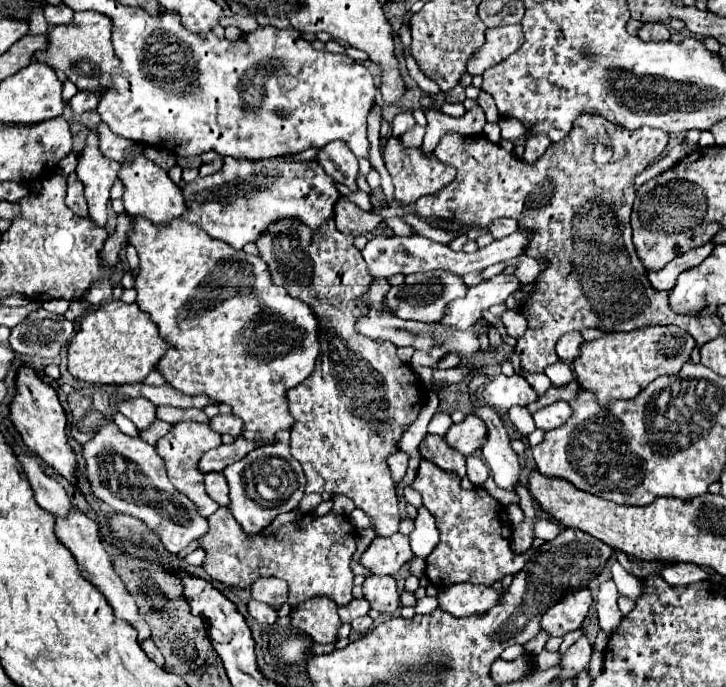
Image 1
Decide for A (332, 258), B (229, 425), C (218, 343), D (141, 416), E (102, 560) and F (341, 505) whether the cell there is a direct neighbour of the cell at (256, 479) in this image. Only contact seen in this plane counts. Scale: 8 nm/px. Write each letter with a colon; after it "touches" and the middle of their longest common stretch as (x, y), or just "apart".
A: touches (300, 465)
B: apart
C: touches (269, 443)
D: apart
E: apart
F: apart

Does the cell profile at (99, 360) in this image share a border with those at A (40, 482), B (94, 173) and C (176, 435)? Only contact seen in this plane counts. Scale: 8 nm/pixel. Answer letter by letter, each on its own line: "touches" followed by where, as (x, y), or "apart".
A: apart
B: apart
C: apart

